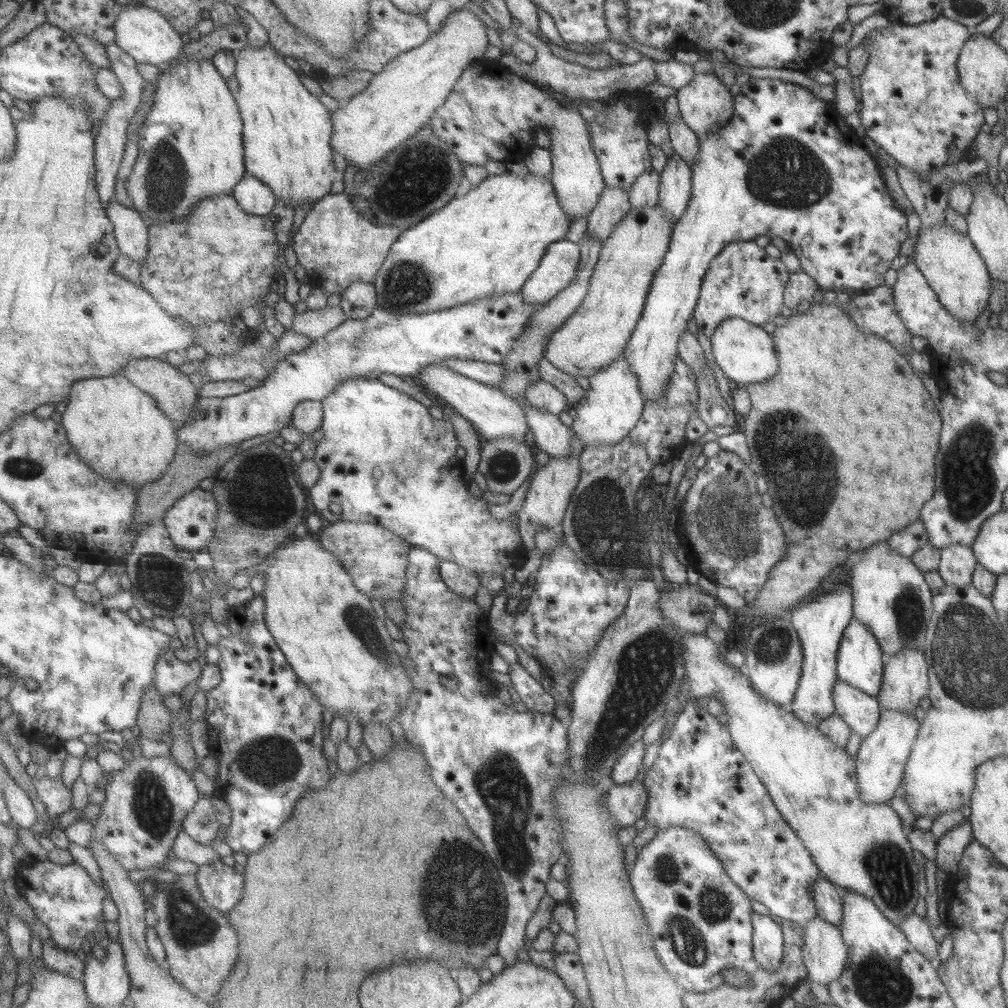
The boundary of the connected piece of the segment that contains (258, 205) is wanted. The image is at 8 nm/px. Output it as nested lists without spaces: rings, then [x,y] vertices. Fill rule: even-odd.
[[[250,173],[238,183],[234,195],[238,197],[240,205],[253,215],[269,216],[279,203],[272,185]]]

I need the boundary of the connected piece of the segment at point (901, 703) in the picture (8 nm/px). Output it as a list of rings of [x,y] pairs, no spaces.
[[[902,649],[887,658],[883,666],[882,686],[877,700],[882,709],[920,714],[920,699],[929,696],[928,663],[923,649]]]

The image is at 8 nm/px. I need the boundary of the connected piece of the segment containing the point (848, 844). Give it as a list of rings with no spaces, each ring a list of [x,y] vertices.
[[[683,633],[680,642],[690,687],[689,697],[712,696],[724,708],[724,714],[728,716],[725,724],[736,747],[744,754],[753,772],[767,788],[784,821],[803,841],[821,876],[838,885],[842,891],[856,891],[867,900],[872,900],[888,921],[900,926],[900,921],[915,913],[920,898],[917,889],[919,866],[914,859],[912,846],[907,840],[907,830],[900,816],[887,803],[865,804],[861,800],[855,757],[846,751],[846,747],[836,745],[830,737],[822,734],[816,724],[804,723],[788,707],[762,699],[746,674],[736,673],[726,663],[726,658],[720,658],[720,650],[725,649],[714,643],[708,635]]]

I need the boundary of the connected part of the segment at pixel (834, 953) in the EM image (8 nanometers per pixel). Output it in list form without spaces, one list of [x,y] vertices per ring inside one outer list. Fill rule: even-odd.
[[[818,915],[803,927],[802,956],[808,969],[807,978],[828,986],[840,978],[848,962],[841,930]]]

